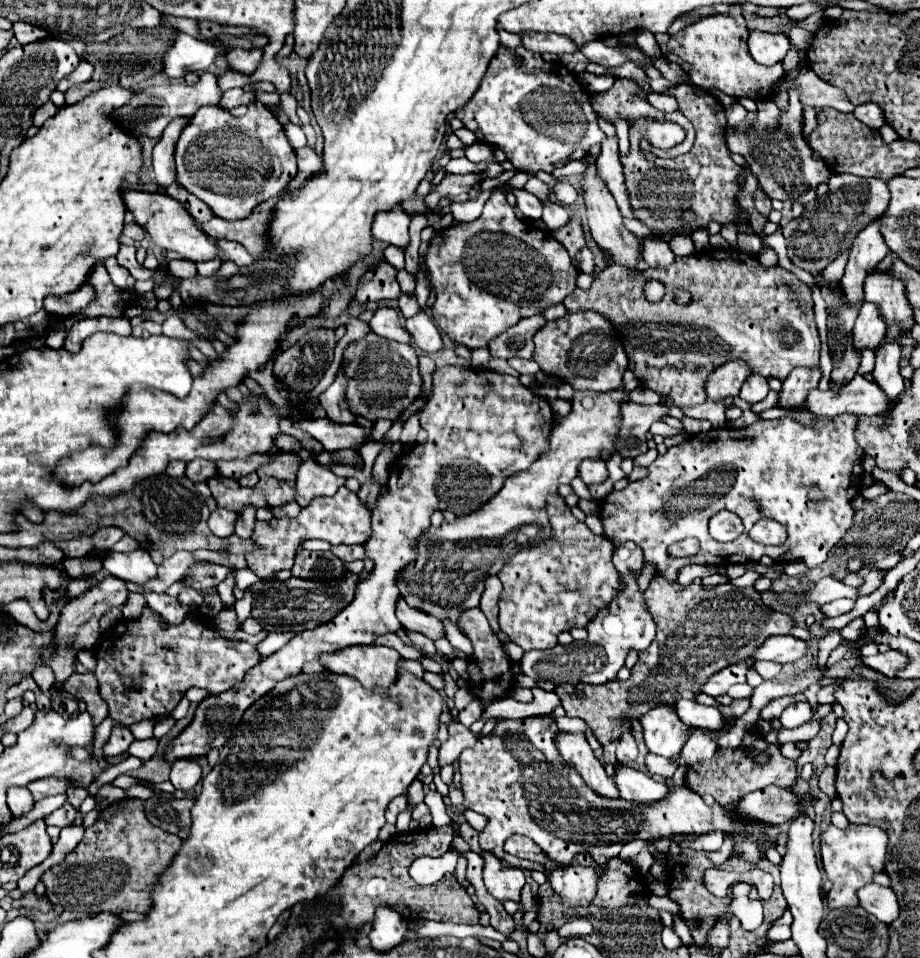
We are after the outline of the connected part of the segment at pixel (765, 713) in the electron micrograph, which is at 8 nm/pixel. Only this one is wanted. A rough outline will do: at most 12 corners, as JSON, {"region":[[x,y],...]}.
{"region":[[803,694],[777,698],[769,704],[769,710],[761,711],[760,717],[769,721],[779,719],[788,705],[807,701]]}

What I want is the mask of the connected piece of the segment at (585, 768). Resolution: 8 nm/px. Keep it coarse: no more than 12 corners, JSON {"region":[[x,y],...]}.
{"region":[[560,732],[558,748],[596,794],[620,798],[614,778],[582,734]]}

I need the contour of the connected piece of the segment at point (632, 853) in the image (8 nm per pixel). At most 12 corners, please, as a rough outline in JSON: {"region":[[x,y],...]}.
{"region":[[636,839],[625,844],[618,857],[633,862],[643,848],[653,844]]}

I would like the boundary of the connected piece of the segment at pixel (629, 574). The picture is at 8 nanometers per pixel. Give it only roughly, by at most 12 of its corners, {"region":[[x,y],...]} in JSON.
{"region":[[614,548],[624,590],[588,638],[526,652],[522,672],[552,684],[616,680],[656,624],[636,578],[642,550]]}

